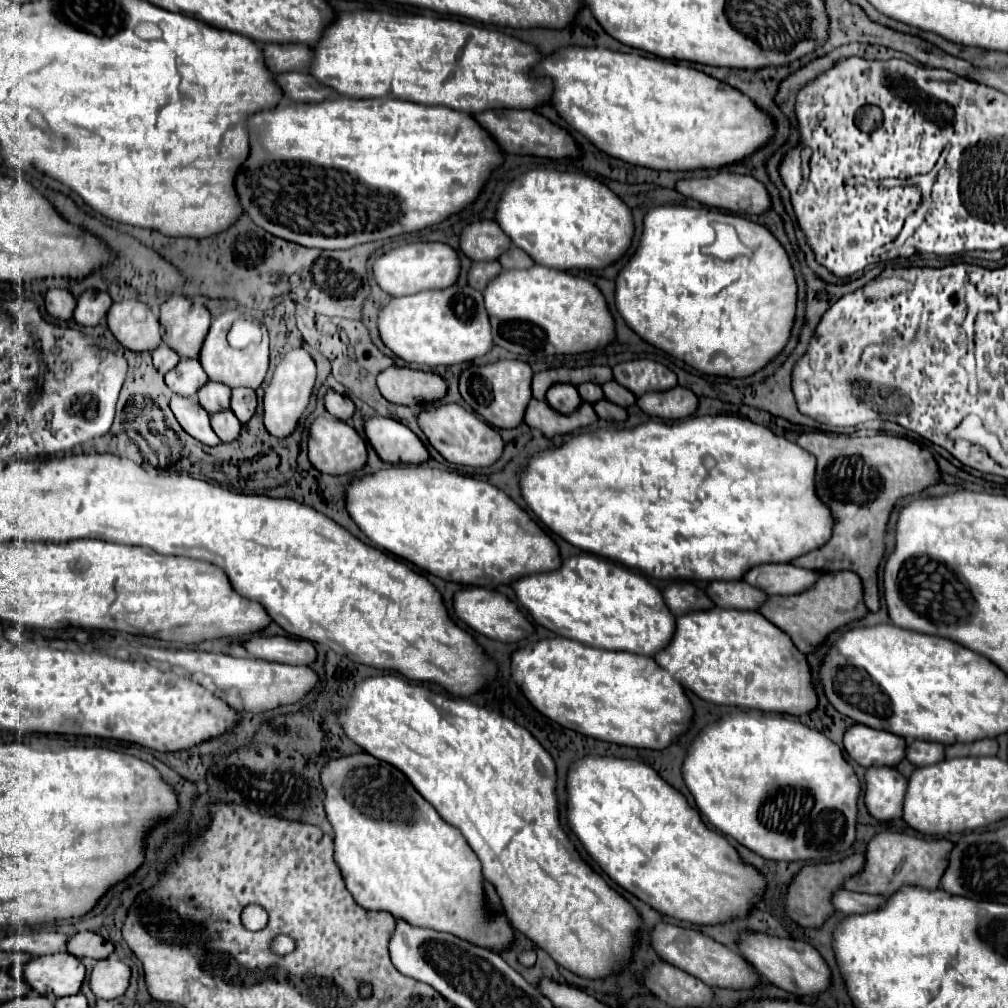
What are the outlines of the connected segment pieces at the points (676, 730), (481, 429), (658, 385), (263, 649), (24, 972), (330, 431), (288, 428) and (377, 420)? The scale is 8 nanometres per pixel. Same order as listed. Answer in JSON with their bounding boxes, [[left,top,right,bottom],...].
[[510,637,692,749],[418,403,504,467],[612,359,676,397],[242,635,316,665],[6,953,86,1001],[308,417,366,475],[264,347,316,437],[364,415,428,463]]

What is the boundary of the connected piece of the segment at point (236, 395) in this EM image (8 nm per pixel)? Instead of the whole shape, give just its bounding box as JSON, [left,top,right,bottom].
[230,387,256,423]

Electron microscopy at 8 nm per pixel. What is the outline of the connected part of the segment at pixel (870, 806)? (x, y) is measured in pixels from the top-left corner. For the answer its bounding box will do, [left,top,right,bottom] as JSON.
[864,767,904,821]

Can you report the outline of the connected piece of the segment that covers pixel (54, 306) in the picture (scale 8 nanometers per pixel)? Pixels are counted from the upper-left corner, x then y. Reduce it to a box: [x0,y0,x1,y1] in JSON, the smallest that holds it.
[44,287,76,319]

